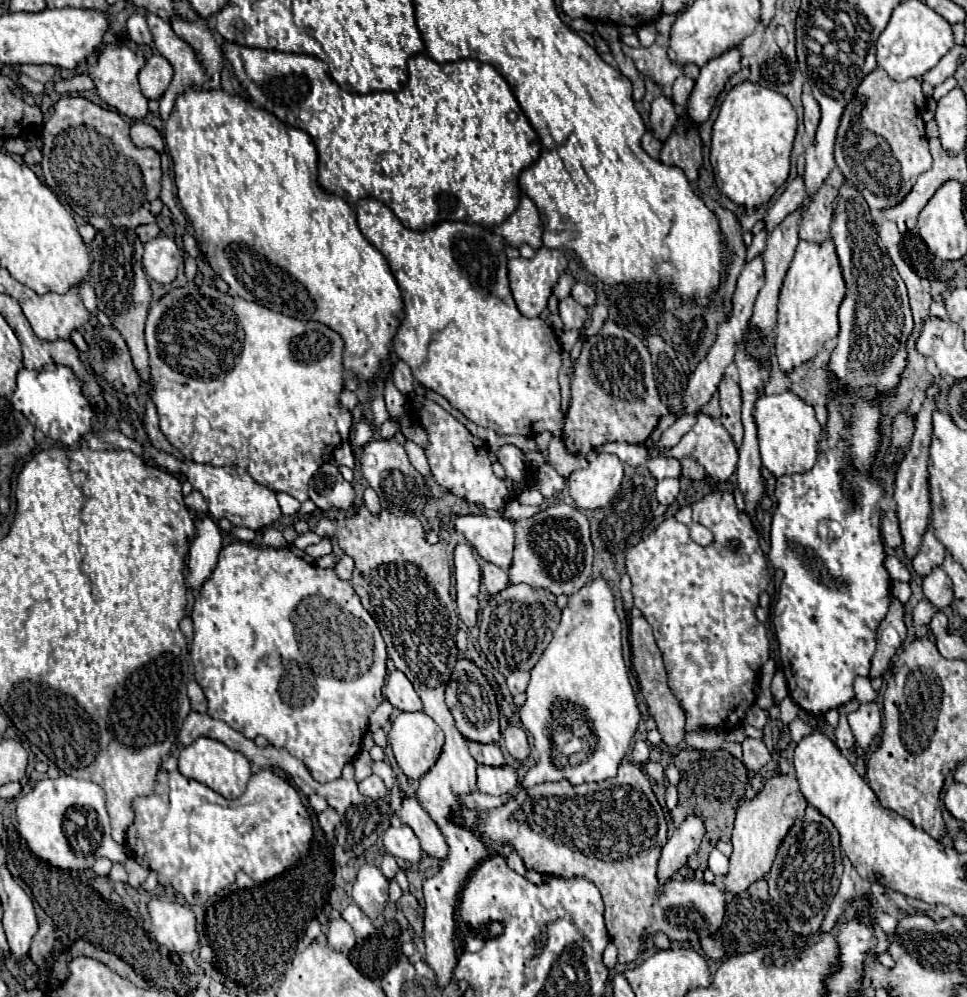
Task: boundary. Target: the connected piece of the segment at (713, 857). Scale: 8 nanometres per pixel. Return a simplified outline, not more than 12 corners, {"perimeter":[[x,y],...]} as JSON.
{"perimeter":[[719,849],[709,855],[709,869],[725,875],[729,859]]}

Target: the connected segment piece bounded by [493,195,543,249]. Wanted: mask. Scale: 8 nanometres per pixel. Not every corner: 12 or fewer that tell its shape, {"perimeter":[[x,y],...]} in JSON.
{"perimeter":[[529,197],[493,229],[511,247],[543,245],[543,221]]}

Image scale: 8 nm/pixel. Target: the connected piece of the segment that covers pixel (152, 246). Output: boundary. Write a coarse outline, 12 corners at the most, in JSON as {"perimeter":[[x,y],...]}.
{"perimeter":[[169,237],[145,243],[143,269],[169,285],[183,255]]}

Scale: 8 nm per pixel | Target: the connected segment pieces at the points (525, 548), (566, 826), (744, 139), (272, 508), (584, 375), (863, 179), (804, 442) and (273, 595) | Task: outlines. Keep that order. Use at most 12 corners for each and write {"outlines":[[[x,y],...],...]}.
{"outlines":[[[587,517],[513,521],[509,583],[573,595],[591,577]],[[631,763],[449,819],[527,869],[581,875],[619,963],[713,935],[725,893],[659,885],[667,821]],[[735,85],[713,123],[711,167],[737,205],[789,177],[797,113]],[[157,449],[143,451],[187,479],[213,519],[237,527],[273,525],[273,491],[243,469],[199,465]],[[613,321],[571,375],[567,449],[641,445],[669,409],[645,343]],[[881,67],[849,101],[837,167],[871,209],[933,159],[919,79]],[[789,391],[757,399],[763,467],[775,477],[815,465],[821,425]],[[221,549],[195,599],[207,713],[353,763],[385,641],[351,581]]]}

